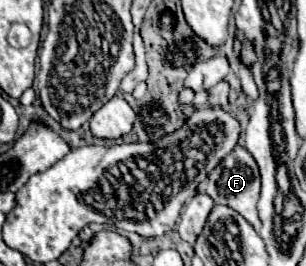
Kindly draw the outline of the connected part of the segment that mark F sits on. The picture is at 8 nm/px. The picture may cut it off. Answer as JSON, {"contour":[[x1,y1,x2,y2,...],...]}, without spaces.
{"contour":[[235,148,227,158,223,158,217,168,207,178,207,190,211,198,215,198,217,204,225,204,233,210,237,210,255,230,259,230,259,216,257,216,257,200,259,200,259,170,255,166,255,160,245,148]]}

